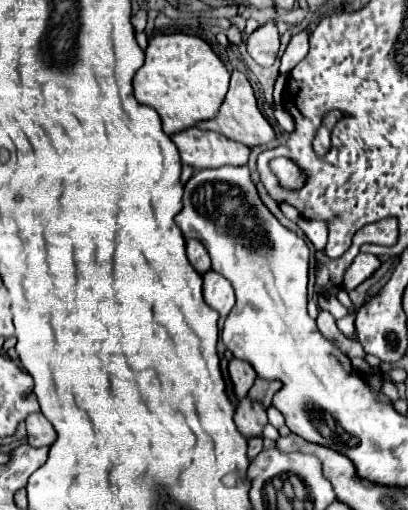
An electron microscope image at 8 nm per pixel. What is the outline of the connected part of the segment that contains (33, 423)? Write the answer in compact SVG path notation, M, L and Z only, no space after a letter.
M40 412L26 418L26 428L28 428L28 444L30 446L50 446L56 440L54 426Z

